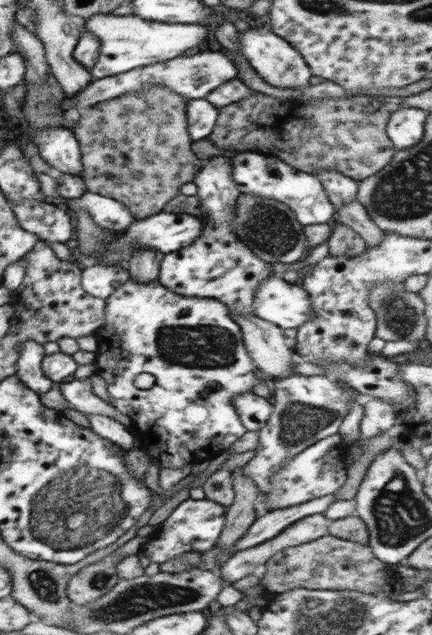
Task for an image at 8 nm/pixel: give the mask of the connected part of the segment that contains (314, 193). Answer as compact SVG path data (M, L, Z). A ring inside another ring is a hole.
M240 151L231 160L231 174L240 194L249 194L256 201L286 204L287 208L293 212L296 222L303 227L328 223L337 212L317 176L295 170L283 159L256 151Z

